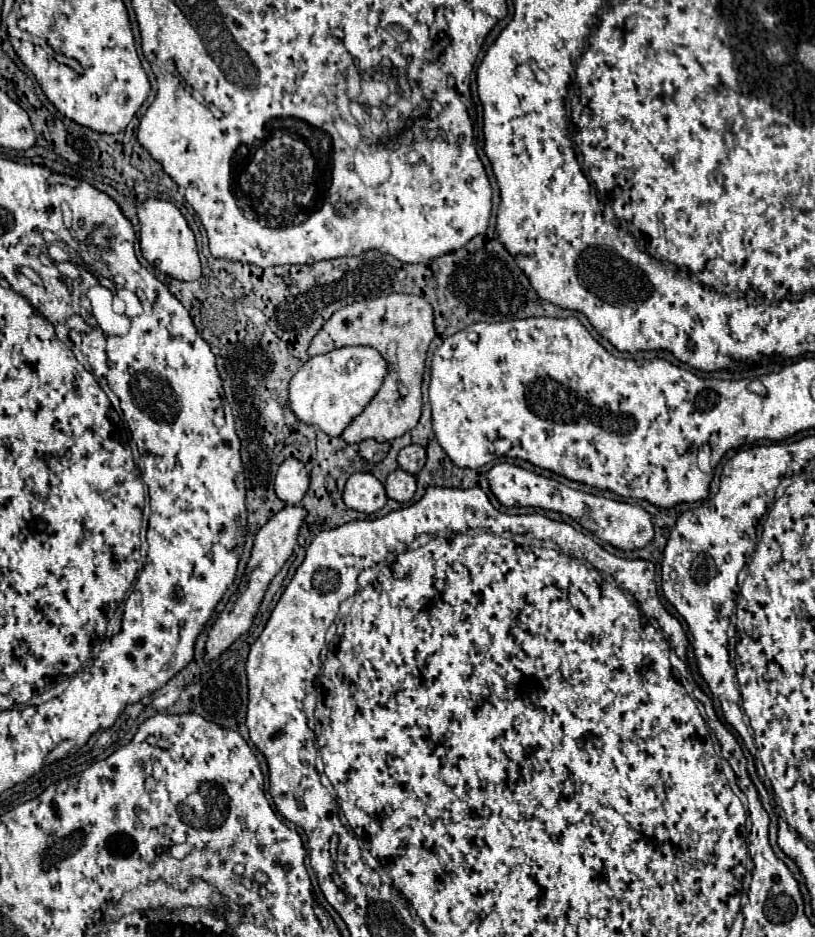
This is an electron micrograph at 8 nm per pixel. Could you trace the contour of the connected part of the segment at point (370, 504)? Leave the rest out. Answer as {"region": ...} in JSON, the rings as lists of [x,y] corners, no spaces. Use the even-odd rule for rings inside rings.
{"region":[[[353,473],[343,489],[343,501],[353,511],[375,513],[385,505],[387,495],[371,473]]]}

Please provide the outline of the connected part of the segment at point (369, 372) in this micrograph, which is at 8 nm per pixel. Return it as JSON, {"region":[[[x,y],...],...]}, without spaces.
{"region":[[[341,347],[311,357],[289,381],[289,409],[305,425],[319,427],[329,437],[339,437],[345,427],[371,403],[387,377],[387,361],[373,347]]]}

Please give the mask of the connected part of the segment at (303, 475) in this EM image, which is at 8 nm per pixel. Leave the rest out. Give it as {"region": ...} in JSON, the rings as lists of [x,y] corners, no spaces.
{"region":[[[285,459],[275,477],[275,495],[287,503],[297,505],[309,489],[309,473],[297,459]]]}

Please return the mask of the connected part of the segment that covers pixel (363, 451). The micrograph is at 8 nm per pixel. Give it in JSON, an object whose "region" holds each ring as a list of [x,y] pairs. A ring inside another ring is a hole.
{"region":[[[365,439],[359,445],[359,455],[369,463],[379,463],[389,451],[389,443],[377,443],[373,439]]]}

